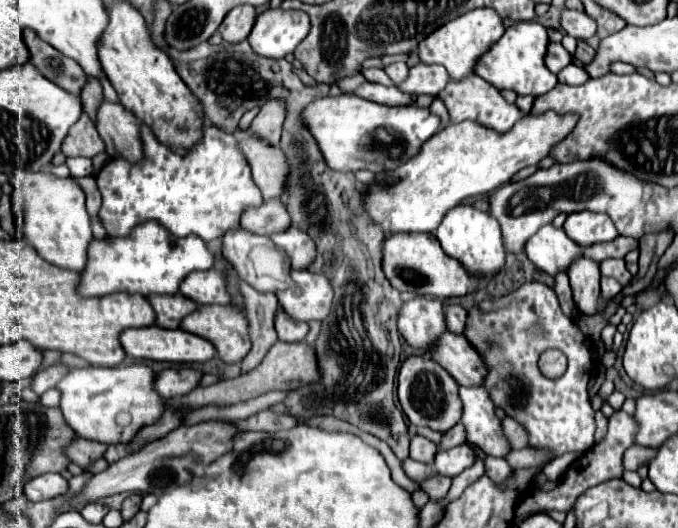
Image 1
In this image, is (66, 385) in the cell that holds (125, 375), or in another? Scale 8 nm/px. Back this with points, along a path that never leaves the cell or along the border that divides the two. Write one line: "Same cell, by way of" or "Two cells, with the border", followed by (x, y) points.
Same cell, by way of (106, 382)

